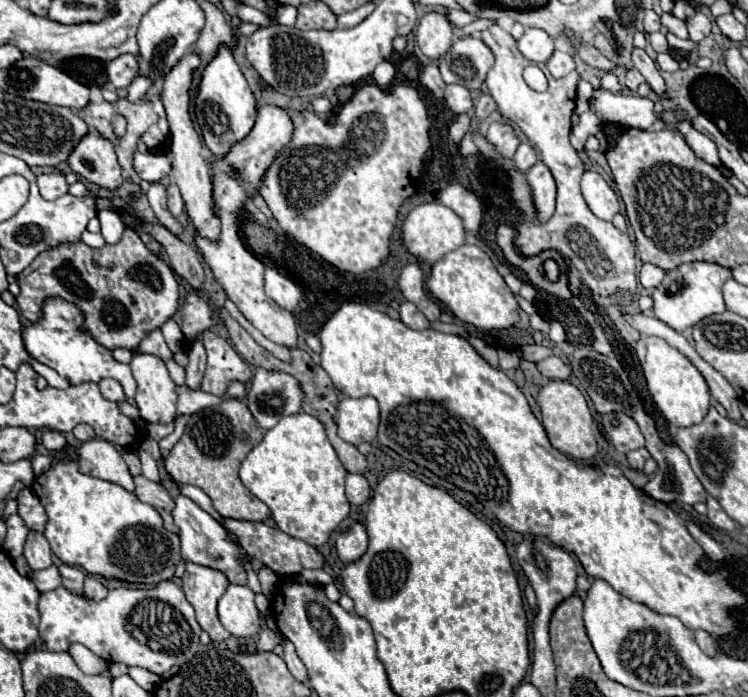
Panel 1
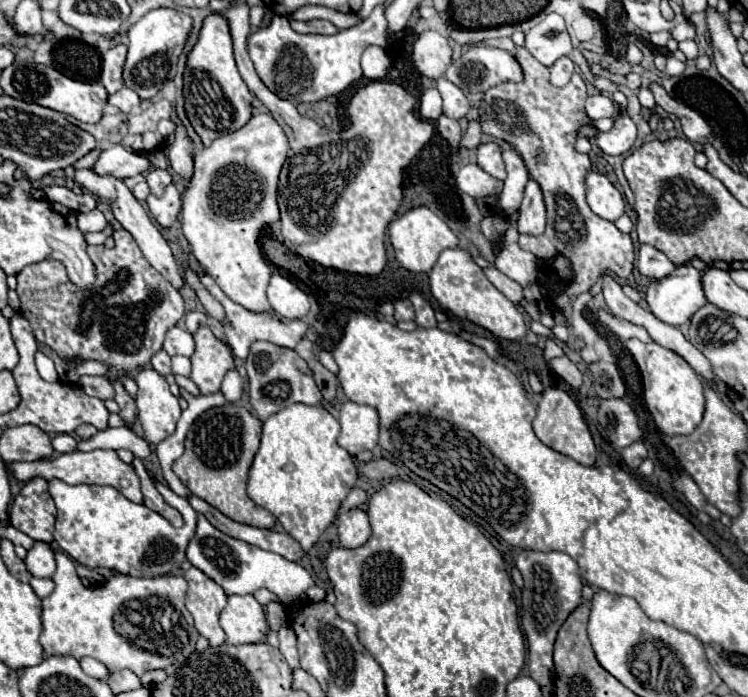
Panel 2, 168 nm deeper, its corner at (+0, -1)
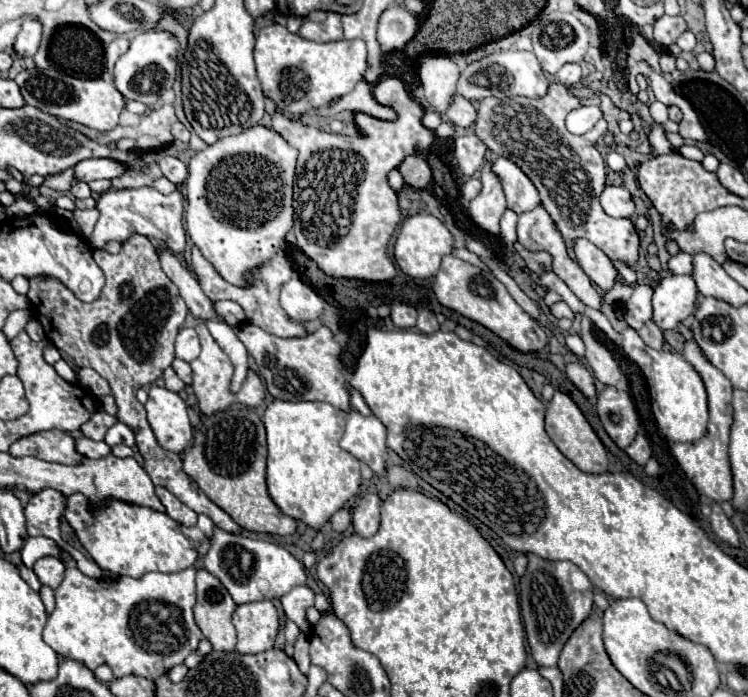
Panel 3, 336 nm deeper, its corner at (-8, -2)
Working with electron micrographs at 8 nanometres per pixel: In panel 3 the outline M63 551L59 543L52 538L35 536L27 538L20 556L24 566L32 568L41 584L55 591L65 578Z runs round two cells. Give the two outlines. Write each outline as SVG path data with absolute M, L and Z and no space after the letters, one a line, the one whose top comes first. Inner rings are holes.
M35 536L27 538L27 543L20 551L21 559L24 566L32 568L35 565L36 560L51 556L52 558L58 558L62 560L62 552L64 550L60 548L59 543L47 538L46 536Z
M47 556L36 560L32 570L42 585L49 586L49 588L55 591L65 578L66 567L64 561Z

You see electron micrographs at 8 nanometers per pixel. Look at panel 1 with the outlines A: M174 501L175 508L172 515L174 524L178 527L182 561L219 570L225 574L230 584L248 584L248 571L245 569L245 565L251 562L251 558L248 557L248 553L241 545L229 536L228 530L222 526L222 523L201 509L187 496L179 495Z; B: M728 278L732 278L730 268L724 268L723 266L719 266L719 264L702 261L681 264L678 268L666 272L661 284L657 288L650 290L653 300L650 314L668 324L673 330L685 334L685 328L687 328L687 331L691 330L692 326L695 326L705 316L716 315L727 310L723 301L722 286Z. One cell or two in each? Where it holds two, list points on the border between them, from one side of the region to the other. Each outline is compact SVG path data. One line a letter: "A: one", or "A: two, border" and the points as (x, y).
A: one
B: one

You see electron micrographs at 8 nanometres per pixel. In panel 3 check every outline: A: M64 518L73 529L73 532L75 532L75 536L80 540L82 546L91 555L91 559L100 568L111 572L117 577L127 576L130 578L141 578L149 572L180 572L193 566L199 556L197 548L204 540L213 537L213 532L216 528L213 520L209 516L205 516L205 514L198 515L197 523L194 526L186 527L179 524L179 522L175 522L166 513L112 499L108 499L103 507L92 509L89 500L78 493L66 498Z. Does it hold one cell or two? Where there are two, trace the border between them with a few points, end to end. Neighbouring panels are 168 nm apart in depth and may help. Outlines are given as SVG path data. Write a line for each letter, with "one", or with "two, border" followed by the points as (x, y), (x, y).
A: one

